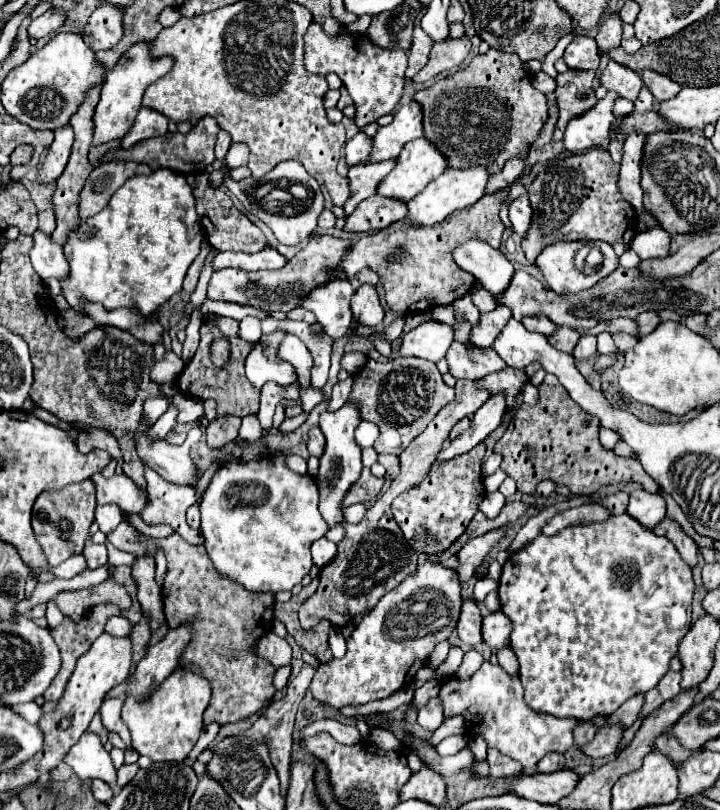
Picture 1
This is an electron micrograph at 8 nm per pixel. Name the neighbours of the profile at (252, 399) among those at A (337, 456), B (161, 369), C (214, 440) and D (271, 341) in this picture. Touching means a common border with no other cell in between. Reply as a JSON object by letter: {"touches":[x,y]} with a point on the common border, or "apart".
{"A":"apart","B":{"touches":[179,373]},"C":{"touches":[230,415]},"D":"apart"}

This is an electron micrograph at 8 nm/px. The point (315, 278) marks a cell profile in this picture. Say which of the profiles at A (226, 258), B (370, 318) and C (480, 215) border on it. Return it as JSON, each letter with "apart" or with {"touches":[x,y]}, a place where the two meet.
{"A":{"touches":[252,270]},"B":"apart","C":{"touches":[342,260]}}

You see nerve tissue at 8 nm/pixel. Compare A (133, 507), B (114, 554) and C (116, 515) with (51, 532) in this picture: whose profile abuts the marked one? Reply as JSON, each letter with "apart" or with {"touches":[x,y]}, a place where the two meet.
{"A":{"touches":[95,490]},"B":"apart","C":{"touches":[94,514]}}

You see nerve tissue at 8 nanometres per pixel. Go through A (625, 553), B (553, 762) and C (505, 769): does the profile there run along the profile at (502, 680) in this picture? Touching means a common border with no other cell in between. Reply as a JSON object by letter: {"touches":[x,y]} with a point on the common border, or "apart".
{"A":{"touches":[539,711]},"B":{"touches":[545,755]},"C":{"touches":[501,752]}}

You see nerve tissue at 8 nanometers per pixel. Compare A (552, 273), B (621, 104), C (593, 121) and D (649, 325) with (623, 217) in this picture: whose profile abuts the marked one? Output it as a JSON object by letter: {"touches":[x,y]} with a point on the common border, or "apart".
{"A":{"touches":[578,240]},"B":"apart","C":{"touches":[587,150]},"D":"apart"}

